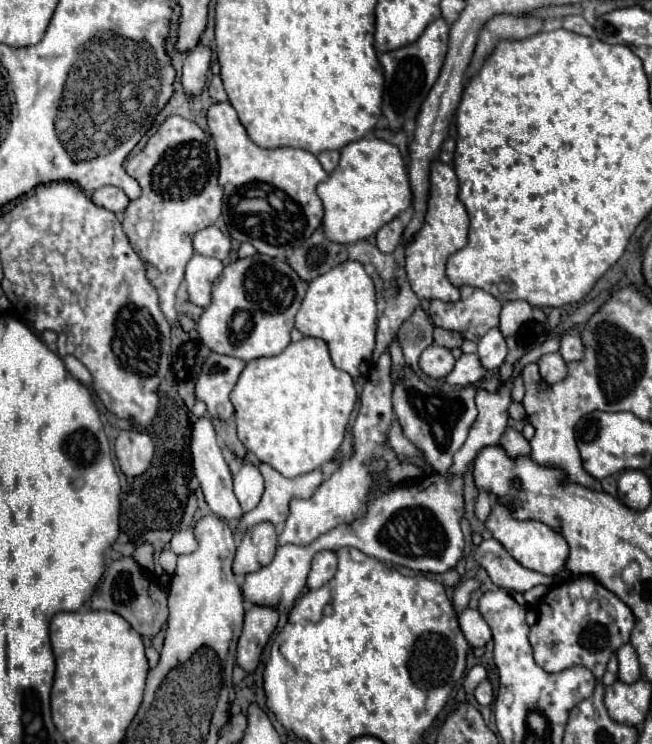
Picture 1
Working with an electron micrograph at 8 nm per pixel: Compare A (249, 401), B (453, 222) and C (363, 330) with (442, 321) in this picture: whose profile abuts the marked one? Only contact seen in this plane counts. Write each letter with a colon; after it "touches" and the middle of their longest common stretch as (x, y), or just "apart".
A: apart
B: touches (447, 301)
C: apart

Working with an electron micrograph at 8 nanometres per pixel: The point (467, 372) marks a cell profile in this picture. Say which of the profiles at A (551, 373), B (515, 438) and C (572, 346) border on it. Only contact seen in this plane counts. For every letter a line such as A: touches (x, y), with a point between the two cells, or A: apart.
A: apart
B: apart
C: apart

